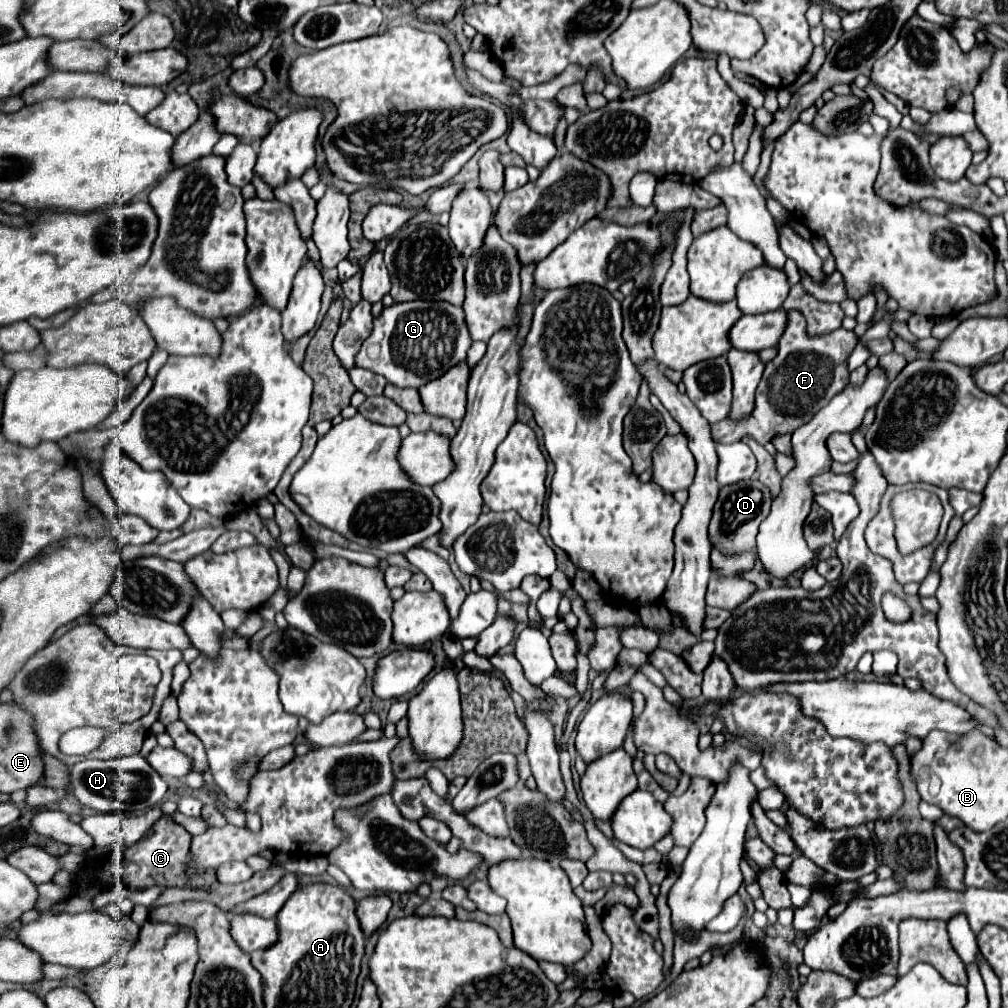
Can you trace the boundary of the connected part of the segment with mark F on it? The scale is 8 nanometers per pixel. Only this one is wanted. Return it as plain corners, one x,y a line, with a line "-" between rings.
789,312
789,326
781,336
777,356
765,364
763,378
757,386
755,410
745,422
717,422
711,426
715,442
733,444
743,436
755,438
759,444
771,442
775,436
791,434
801,424
809,422
829,400
839,394
849,384
847,358
857,346
859,338
845,328
839,328
831,334
809,336
805,328
805,318
797,312

